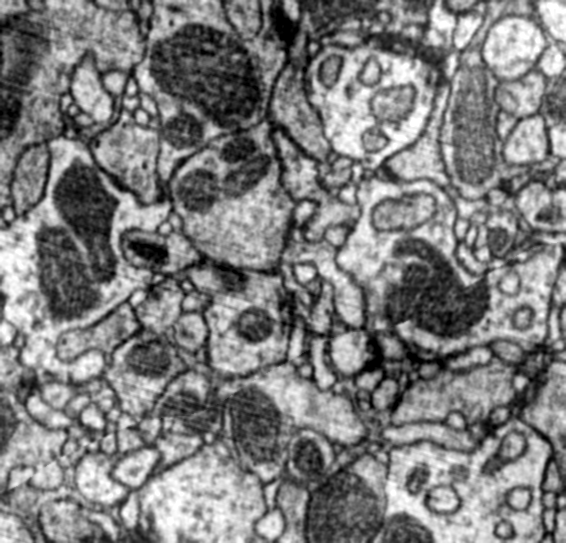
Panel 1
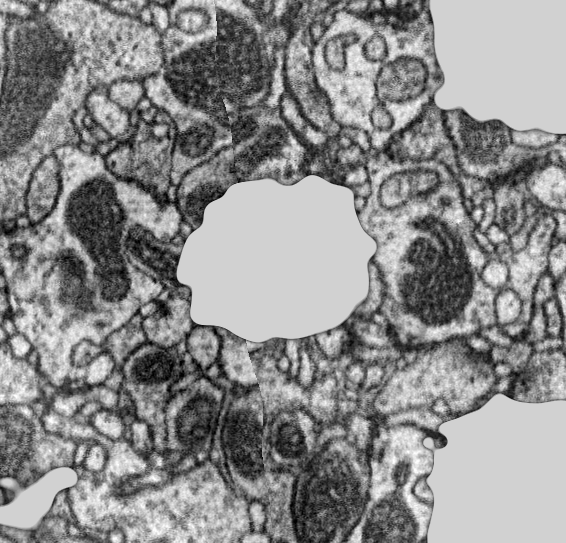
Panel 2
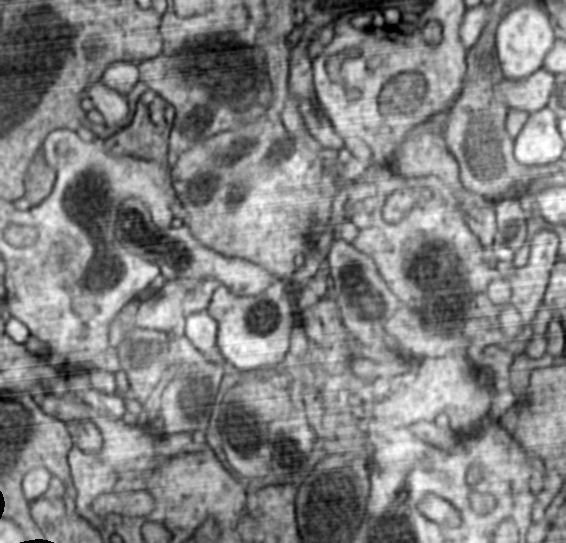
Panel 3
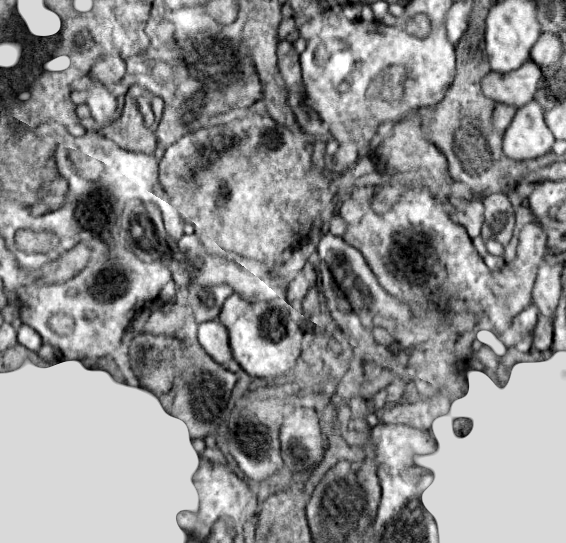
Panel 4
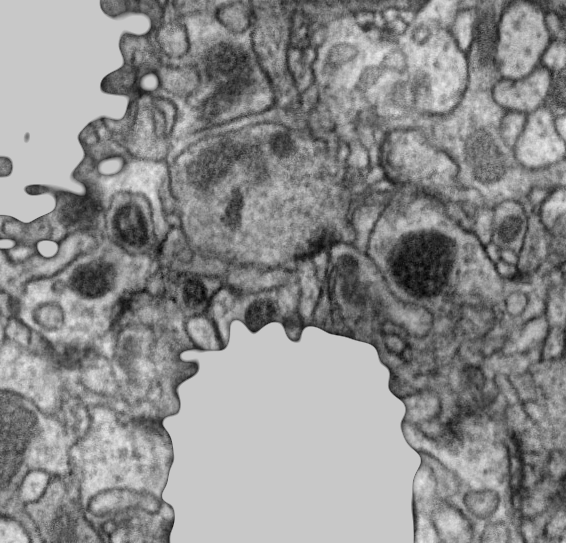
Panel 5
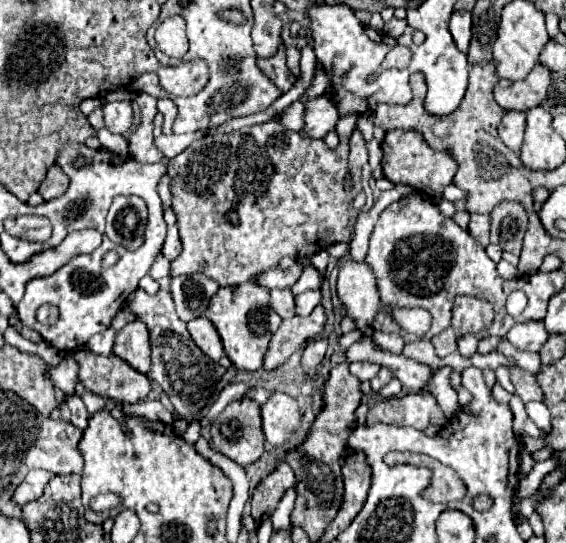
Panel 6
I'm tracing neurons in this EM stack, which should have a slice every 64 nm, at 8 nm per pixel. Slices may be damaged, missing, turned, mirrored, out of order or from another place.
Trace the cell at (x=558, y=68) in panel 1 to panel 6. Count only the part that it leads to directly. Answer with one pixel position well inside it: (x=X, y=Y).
(x=555, y=57)

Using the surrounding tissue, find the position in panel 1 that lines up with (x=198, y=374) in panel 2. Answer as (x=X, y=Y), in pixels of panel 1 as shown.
(x=184, y=363)

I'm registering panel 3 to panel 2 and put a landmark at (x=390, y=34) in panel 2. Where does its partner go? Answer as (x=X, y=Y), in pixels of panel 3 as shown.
(x=393, y=50)

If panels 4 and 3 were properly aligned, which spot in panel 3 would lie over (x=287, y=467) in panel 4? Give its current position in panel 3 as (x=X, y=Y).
(x=275, y=460)

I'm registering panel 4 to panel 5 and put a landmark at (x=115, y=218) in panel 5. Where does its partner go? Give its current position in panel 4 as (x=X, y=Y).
(x=127, y=225)

